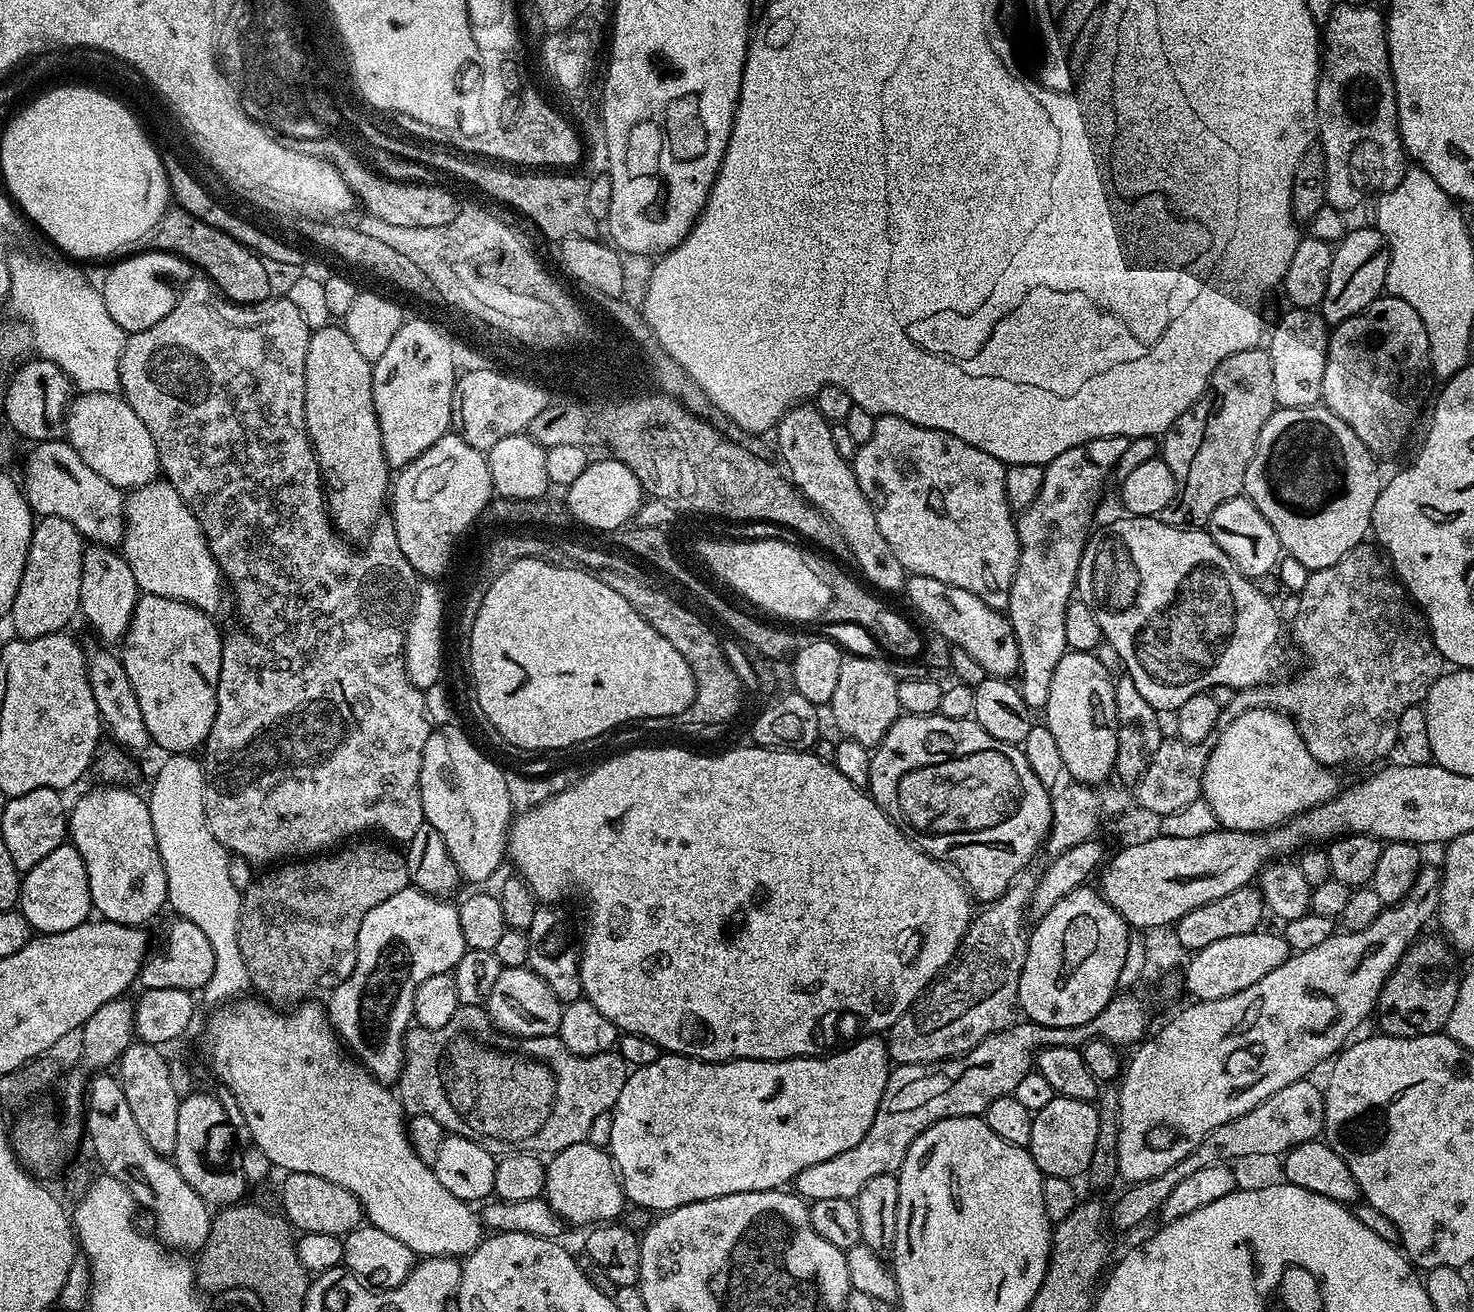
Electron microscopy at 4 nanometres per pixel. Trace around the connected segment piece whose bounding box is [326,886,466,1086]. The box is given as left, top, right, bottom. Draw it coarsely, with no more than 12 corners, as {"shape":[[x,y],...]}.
{"shape":[[409,886],[374,906],[326,1011],[383,1084],[418,986],[466,951],[460,909]]}

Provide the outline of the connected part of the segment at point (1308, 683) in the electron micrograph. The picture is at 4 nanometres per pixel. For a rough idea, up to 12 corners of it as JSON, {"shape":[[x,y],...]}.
{"shape":[[1371,543],[1309,571],[1289,684],[1237,691],[1273,708],[1325,768],[1397,747],[1445,671]]}

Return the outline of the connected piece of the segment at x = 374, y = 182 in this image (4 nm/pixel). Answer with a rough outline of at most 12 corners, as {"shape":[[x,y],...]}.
{"shape":[[337,138],[296,140],[332,163],[363,211],[394,226],[446,226],[447,187],[368,176]]}

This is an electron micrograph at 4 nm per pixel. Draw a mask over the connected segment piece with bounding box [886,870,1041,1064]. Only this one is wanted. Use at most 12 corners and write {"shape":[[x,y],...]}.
{"shape":[[1019,872],[890,1025],[896,1064],[965,1056],[1018,1016],[1041,875]]}

